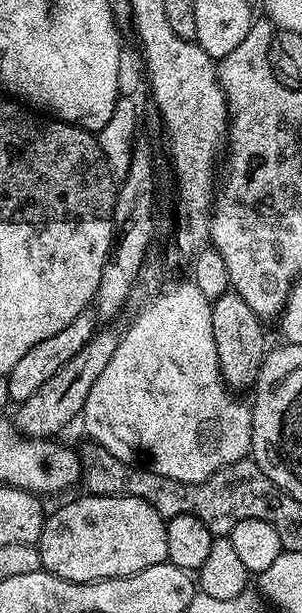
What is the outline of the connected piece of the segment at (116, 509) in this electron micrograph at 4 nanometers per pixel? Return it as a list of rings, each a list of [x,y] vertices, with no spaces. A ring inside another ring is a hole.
[[[82,495],[76,501],[63,505],[43,522],[37,542],[41,563],[46,572],[66,581],[100,581],[110,577],[128,577],[140,573],[145,567],[161,565],[167,561],[165,547],[165,518],[157,515],[149,503],[139,497],[97,497]]]

